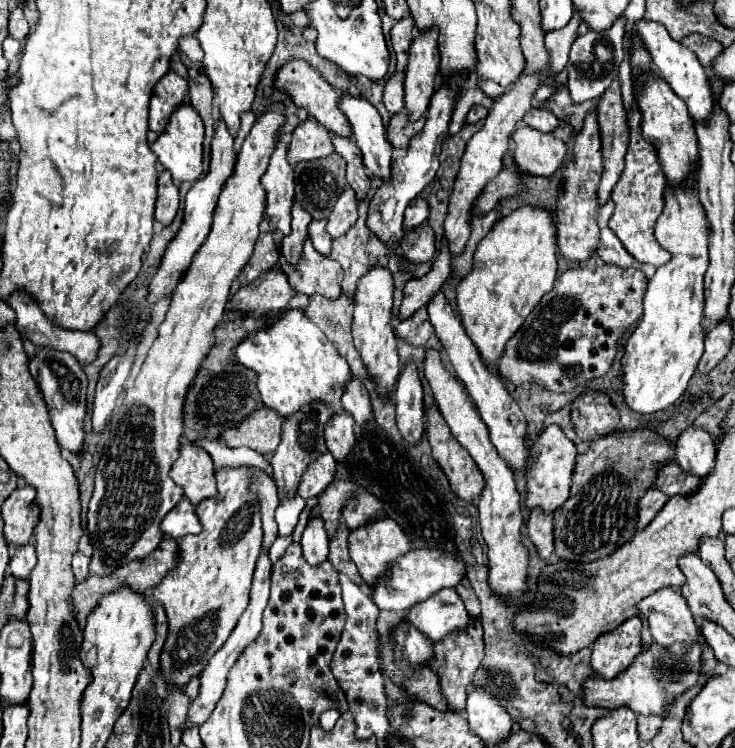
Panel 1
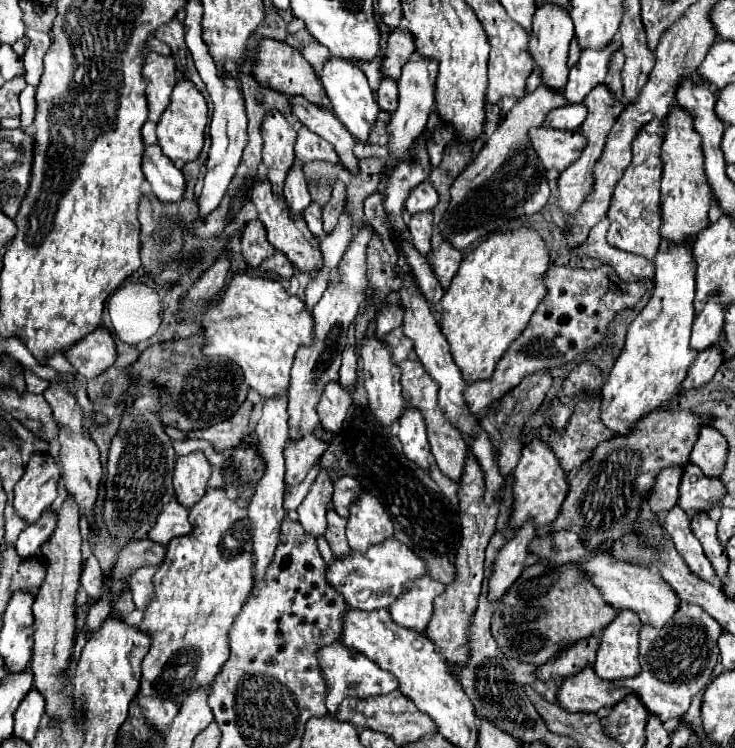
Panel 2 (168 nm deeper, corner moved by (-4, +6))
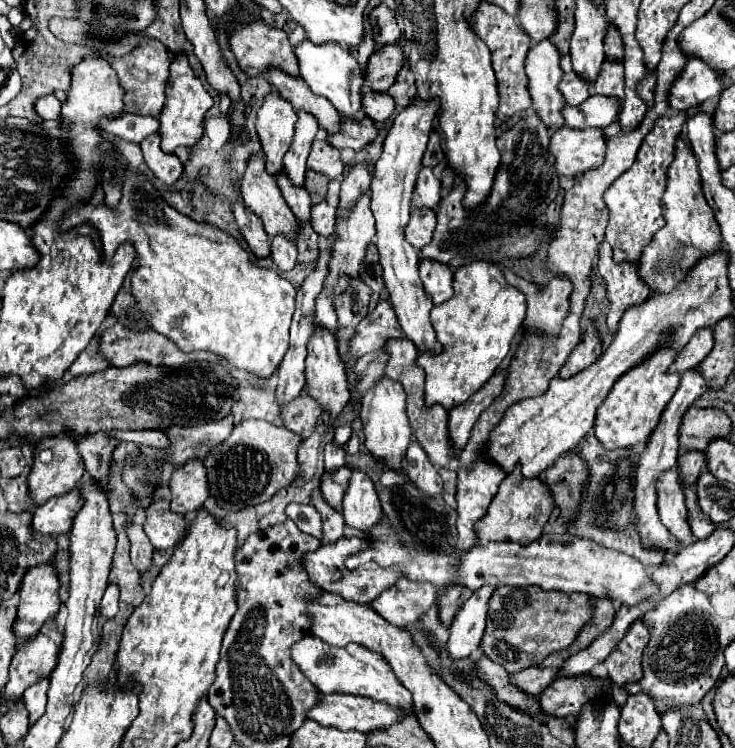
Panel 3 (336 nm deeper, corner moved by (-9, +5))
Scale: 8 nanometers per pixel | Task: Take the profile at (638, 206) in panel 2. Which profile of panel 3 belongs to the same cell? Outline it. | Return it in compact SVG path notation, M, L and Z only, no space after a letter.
M680 111L674 115L666 115L666 119L658 119L654 129L644 137L638 157L630 171L620 175L604 193L604 201L610 211L610 223L606 229L606 241L614 249L614 261L638 261L642 249L650 243L654 233L664 225L662 217L662 195L666 189L666 169L672 163L674 141L686 123L688 113Z

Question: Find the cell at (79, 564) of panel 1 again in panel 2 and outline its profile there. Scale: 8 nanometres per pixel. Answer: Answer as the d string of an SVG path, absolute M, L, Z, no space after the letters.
M89 556L83 566L81 586L85 588L89 598L101 598L101 586L105 586L105 582L103 582L103 572L101 572L95 556Z

